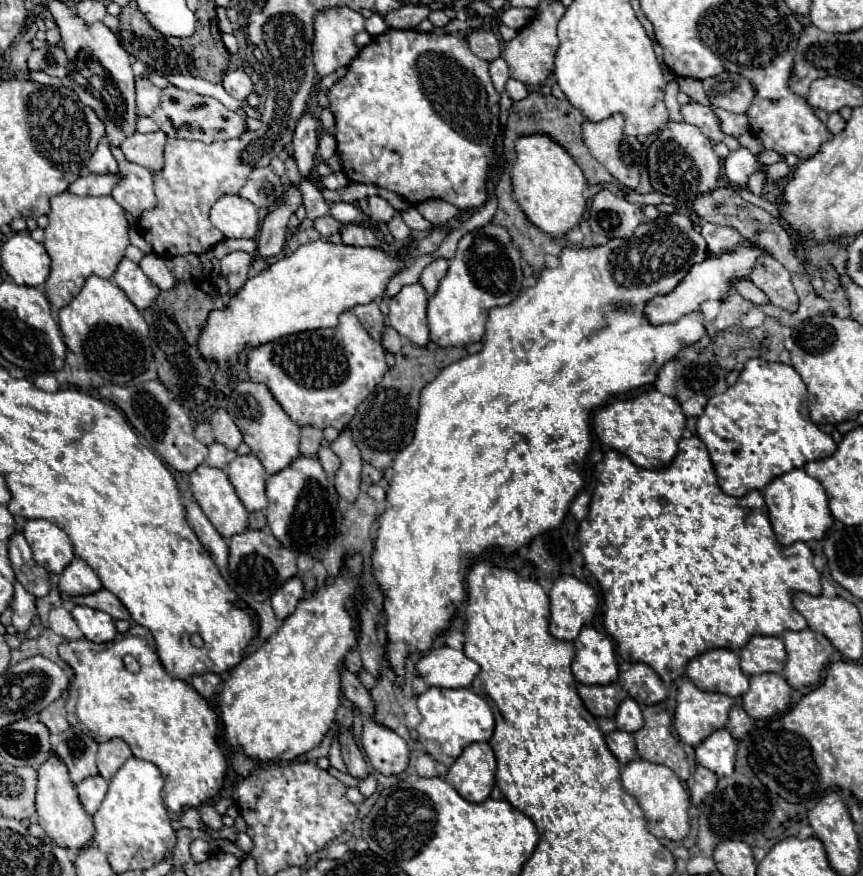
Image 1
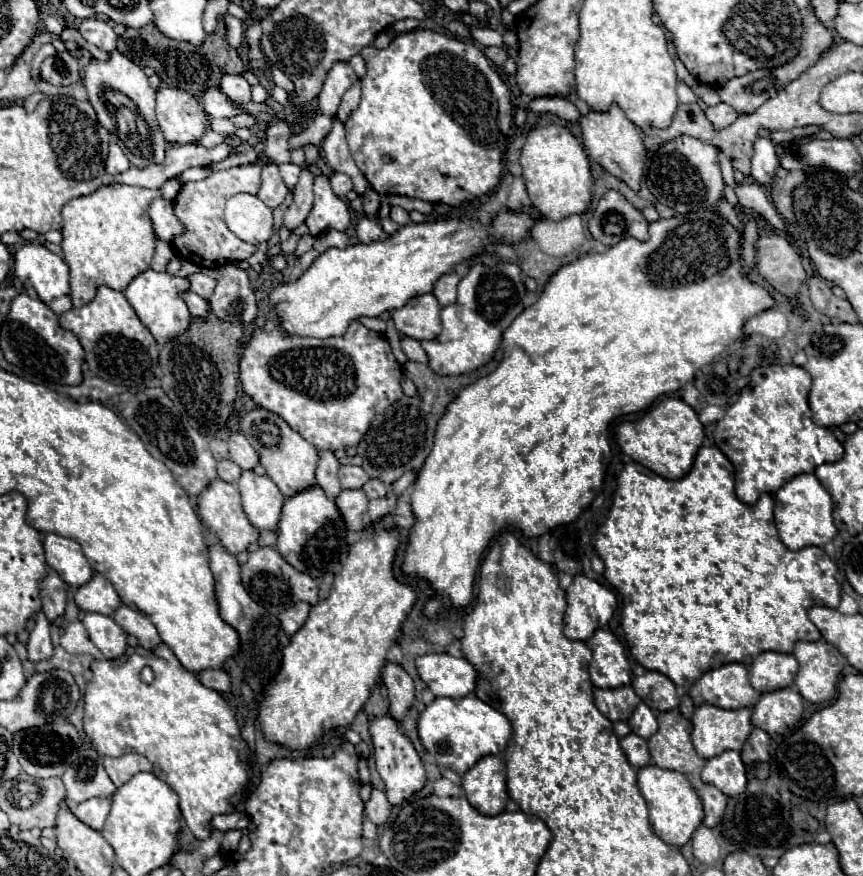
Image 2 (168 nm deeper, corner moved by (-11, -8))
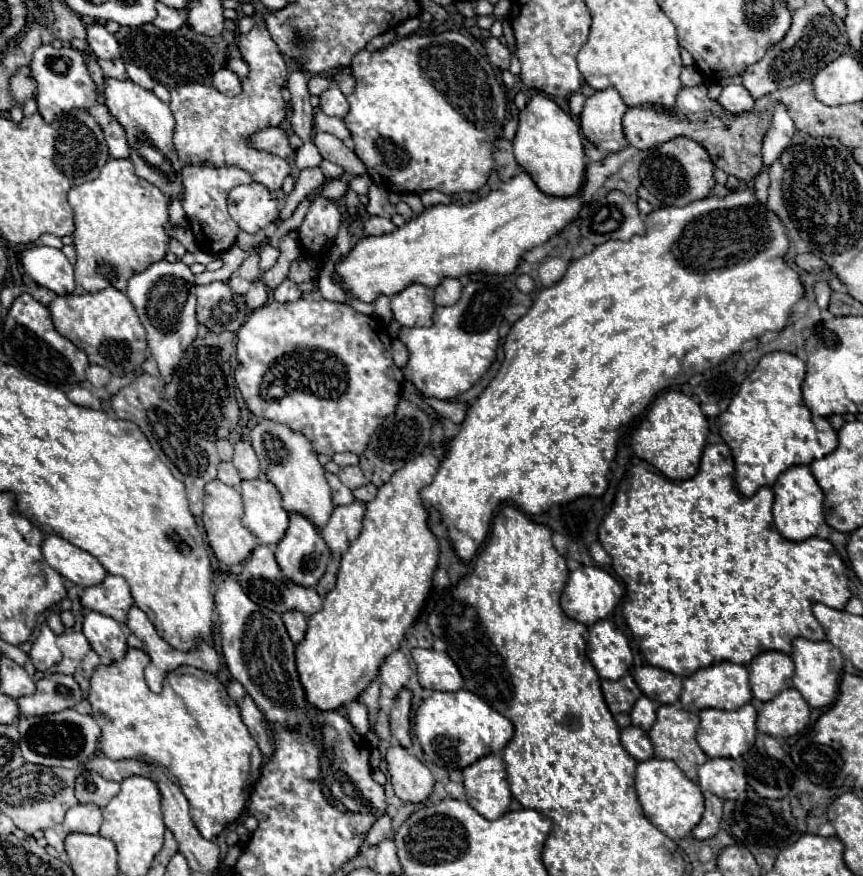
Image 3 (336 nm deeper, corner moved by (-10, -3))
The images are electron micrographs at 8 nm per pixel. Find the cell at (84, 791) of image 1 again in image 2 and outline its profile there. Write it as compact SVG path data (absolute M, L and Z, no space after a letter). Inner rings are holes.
M90 798L86 802L80 802L74 806L74 814L80 822L90 826L92 830L102 830L102 824L110 812L110 798Z

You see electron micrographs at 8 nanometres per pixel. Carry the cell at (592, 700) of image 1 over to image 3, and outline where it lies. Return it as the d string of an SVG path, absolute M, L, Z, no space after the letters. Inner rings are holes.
M625 675L619 681L601 681L601 689L605 703L613 715L629 713L631 705L635 705L635 701L643 695L631 675Z

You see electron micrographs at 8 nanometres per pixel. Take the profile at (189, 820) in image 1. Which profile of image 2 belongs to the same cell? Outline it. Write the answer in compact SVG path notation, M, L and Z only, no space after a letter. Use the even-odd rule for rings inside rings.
M232 812L232 814L220 814L220 816L214 816L212 826L218 828L218 830L222 830L222 832L226 832L226 830L234 830L234 828L244 830L246 829L246 826L248 826L248 822L250 822L250 820L248 820L246 814Z

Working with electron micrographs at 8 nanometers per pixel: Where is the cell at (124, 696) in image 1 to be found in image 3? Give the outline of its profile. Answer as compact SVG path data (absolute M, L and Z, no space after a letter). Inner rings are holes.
M127 649L121 661L99 665L95 669L87 699L93 709L91 715L101 727L101 751L109 759L141 759L163 767L167 777L179 785L187 797L189 813L199 833L205 839L215 839L227 823L239 817L247 803L245 787L249 785L251 777L257 779L259 775L259 747L241 721L239 707L229 699L227 689L215 679L215 675L185 665L165 675L161 693L151 693L143 679L143 671L149 663L151 659L143 649ZM253 751L257 751L257 773L251 769Z

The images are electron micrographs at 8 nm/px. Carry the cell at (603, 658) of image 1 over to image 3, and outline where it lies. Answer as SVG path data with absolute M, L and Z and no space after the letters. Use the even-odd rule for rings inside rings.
M607 619L589 627L589 659L607 681L621 679L633 665L627 637Z

